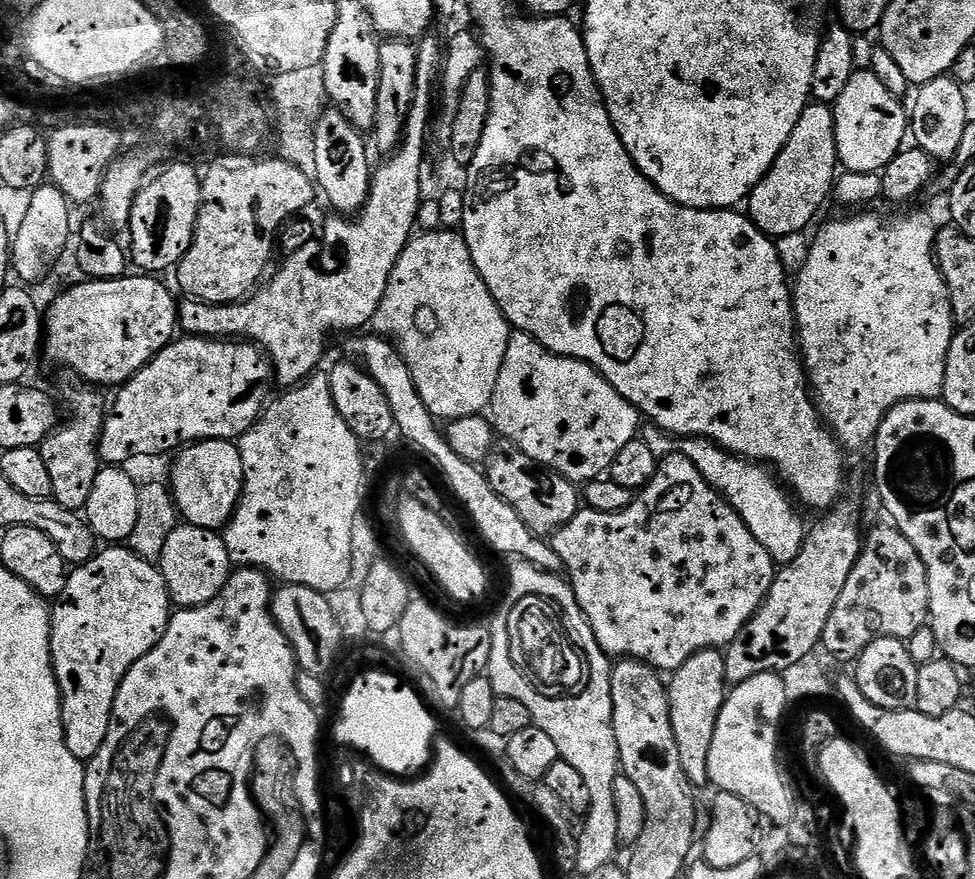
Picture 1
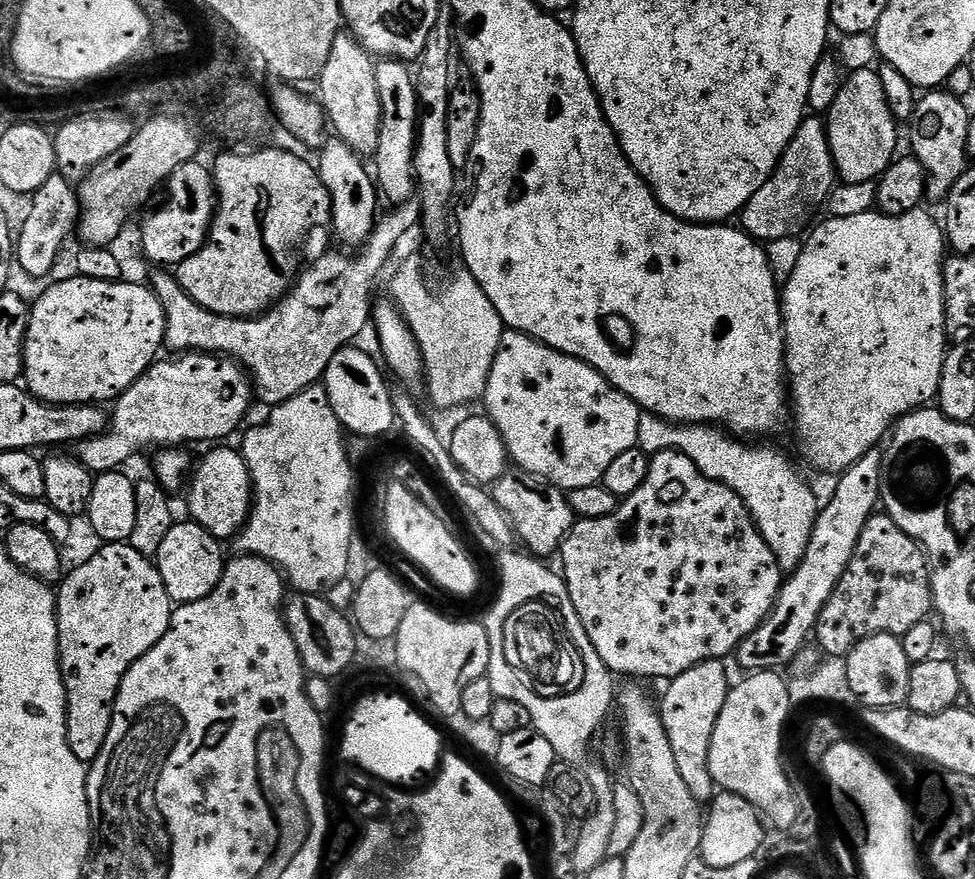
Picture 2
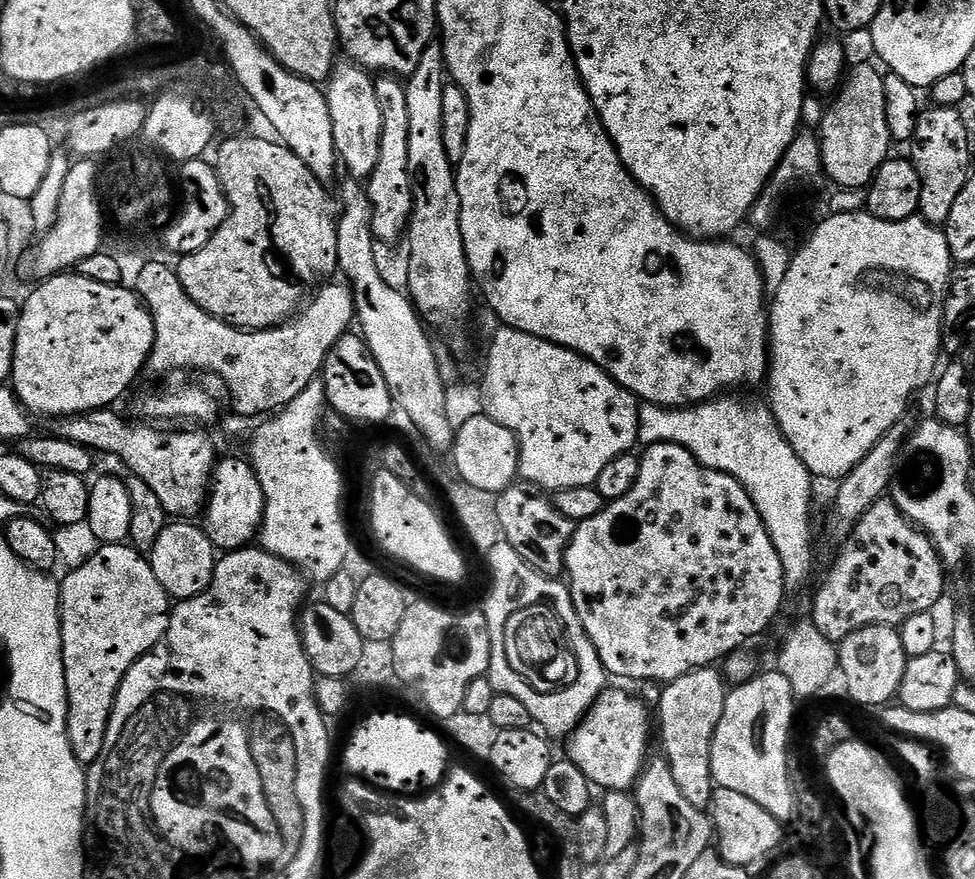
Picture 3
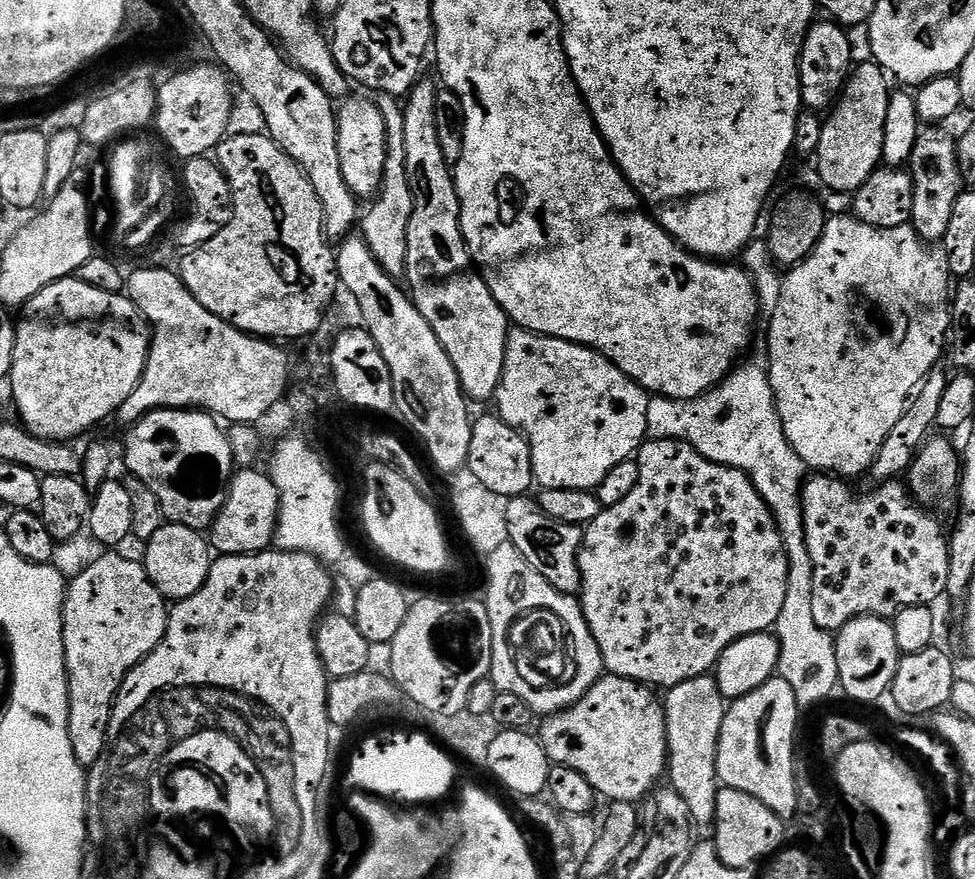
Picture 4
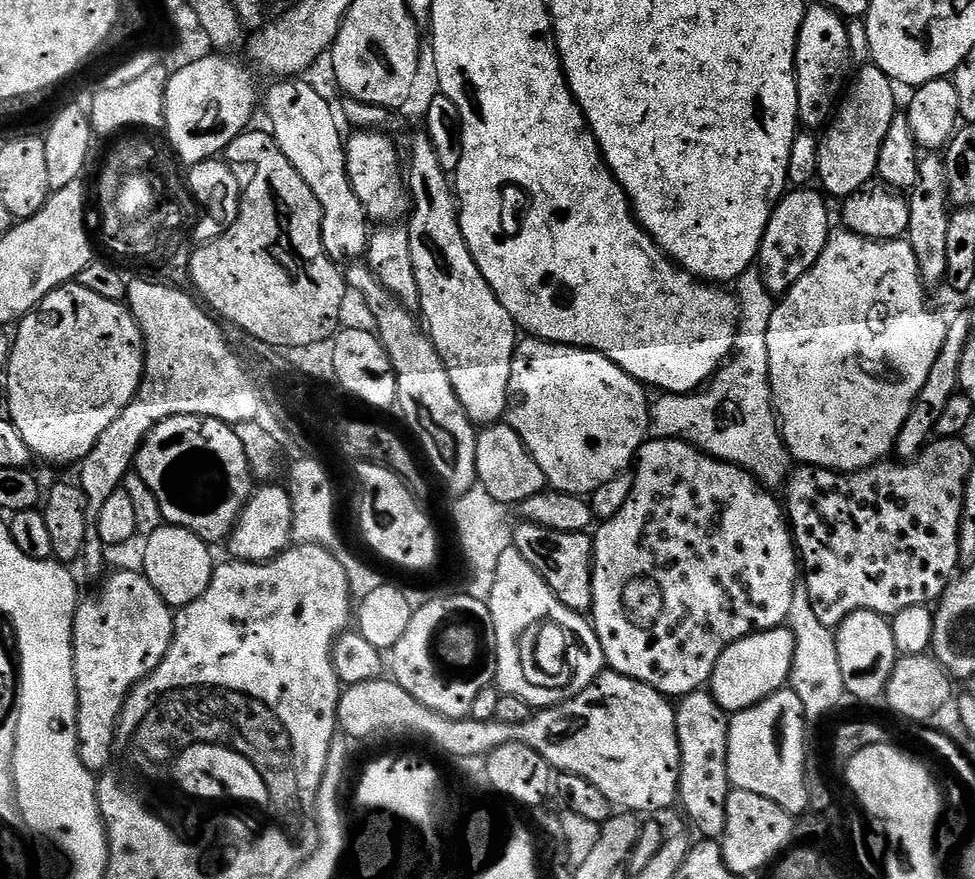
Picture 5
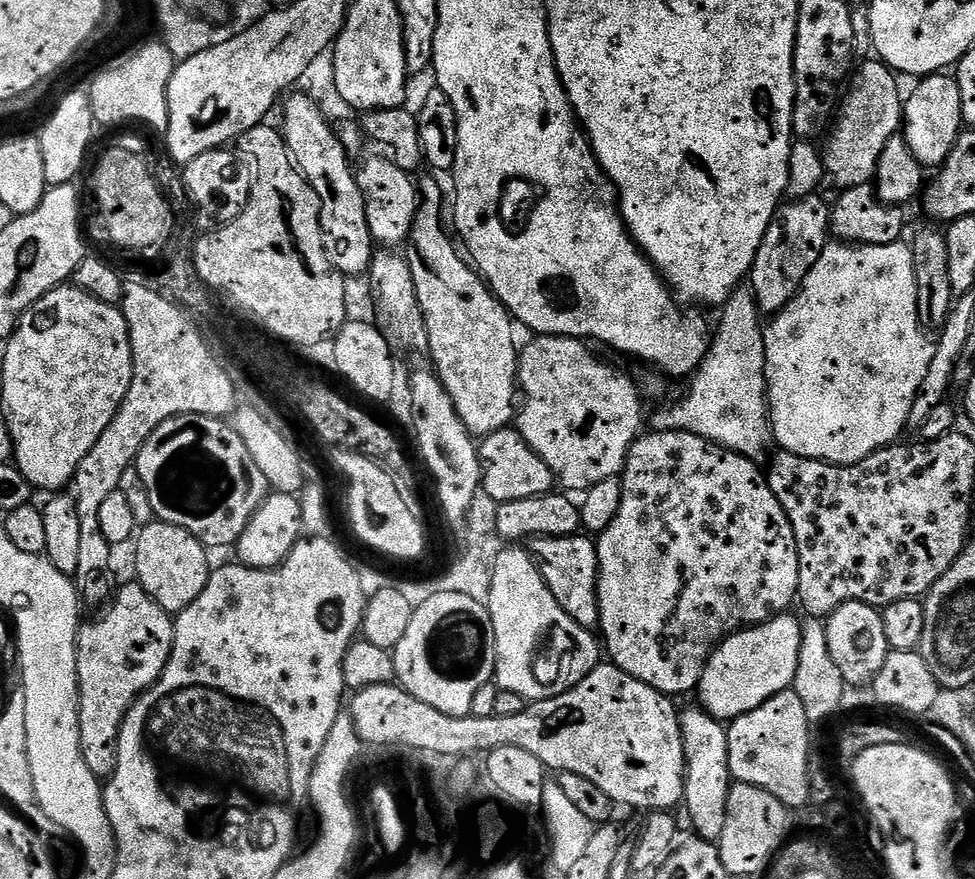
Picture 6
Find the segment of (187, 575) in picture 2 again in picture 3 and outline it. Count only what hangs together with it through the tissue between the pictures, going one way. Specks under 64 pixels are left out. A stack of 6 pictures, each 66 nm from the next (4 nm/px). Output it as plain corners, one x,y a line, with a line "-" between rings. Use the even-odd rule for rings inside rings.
172,522
158,534
158,542
154,542
150,559
154,578
162,582
162,590
173,601
189,600
202,594
210,586
214,578
214,570
218,559
218,550
210,542
203,527
196,528
192,522

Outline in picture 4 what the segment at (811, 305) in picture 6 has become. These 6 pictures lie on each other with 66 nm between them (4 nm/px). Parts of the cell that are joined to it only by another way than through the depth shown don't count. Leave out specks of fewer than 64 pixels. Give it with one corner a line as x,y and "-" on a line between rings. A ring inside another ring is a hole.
851,214
829,215
824,225
824,233
814,246
812,253
801,264
797,264
783,277
782,294
778,298
778,306
770,309
772,321
768,324
768,360
766,367
770,386
774,390
776,409
782,418
782,430
798,458
809,469
820,474
831,474
836,478
852,478
860,476
871,469
872,463
878,458
878,450
882,450
882,442
886,442
886,434
894,430
898,418
908,408
908,405
924,383
925,378
931,374
933,368
941,363
940,355
945,355
946,341
950,336
950,273
946,254
943,247
933,246
925,242
919,232
911,226
903,224
893,228
875,228
866,226
866,222
857,220

